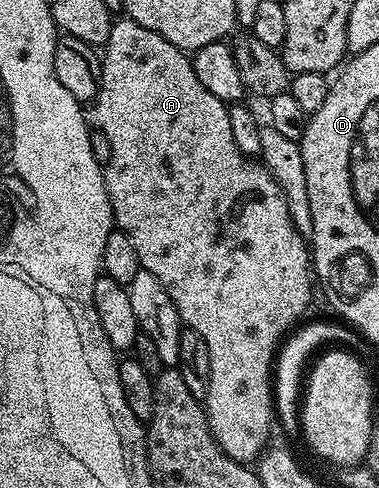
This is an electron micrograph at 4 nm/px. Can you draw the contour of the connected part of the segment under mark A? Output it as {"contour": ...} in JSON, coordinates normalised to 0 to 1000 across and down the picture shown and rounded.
{"contour":[[[343,39],[306,41],[293,53],[277,98],[269,102],[272,143],[266,145],[266,178],[261,193],[251,197],[245,221],[261,238],[261,264],[272,270],[272,281],[282,287],[282,305],[293,311],[293,324],[277,330],[277,352],[272,365],[282,377],[282,398],[288,400],[288,416],[293,430],[303,443],[303,461],[311,475],[325,477],[340,490],[340,498],[351,498],[351,514],[361,514],[361,531],[367,547],[383,555],[393,555],[393,564],[414,564],[414,572],[425,580],[425,588],[435,588],[435,596],[446,596],[446,613],[456,613],[456,629],[467,629],[472,652],[480,654],[485,668],[509,678],[520,678],[520,686],[530,686],[530,695],[541,695],[541,711],[551,711],[551,785],[546,787],[546,811],[541,816],[541,836],[546,840],[546,877],[554,879],[562,900],[583,916],[583,924],[594,924],[594,932],[604,932],[604,941],[617,945],[639,945],[644,949],[681,947],[689,930],[707,918],[704,902],[715,895],[715,863],[720,871],[720,750],[731,738],[731,725],[752,697],[752,693],[802,656],[799,639],[810,633],[810,623],[821,617],[821,584],[826,592],[826,537],[815,516],[813,496],[792,484],[784,465],[773,465],[773,449],[763,449],[763,424],[747,406],[741,383],[731,383],[731,375],[720,367],[720,359],[681,328],[652,322],[636,309],[625,309],[625,291],[615,287],[615,275],[604,262],[604,236],[599,234],[599,215],[573,203],[573,195],[562,195],[562,186],[551,186],[530,172],[530,162],[520,162],[520,145],[509,145],[504,135],[504,117],[491,107],[467,96],[456,96],[456,88],[446,88],[435,80],[425,80],[425,72],[414,72],[414,64],[393,64],[393,55],[372,55],[372,47]]]}

